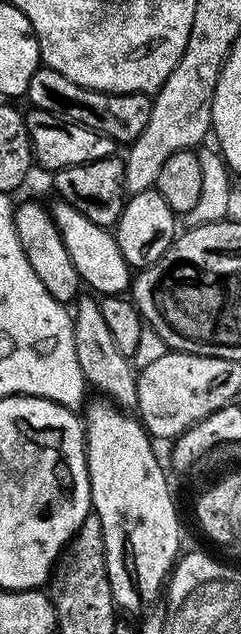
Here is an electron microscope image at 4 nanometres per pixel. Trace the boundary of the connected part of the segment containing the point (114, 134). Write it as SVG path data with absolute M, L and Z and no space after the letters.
M42 65L34 73L34 77L30 77L26 99L27 102L32 102L31 106L35 110L49 111L66 121L77 123L78 125L86 125L98 133L108 135L116 140L117 144L131 145L140 136L142 129L146 129L146 124L150 122L153 96L144 95L140 91L138 93L126 93L125 95L111 95L108 91L95 91L89 87L74 85L74 81L70 81L70 77L62 77L62 73Z

